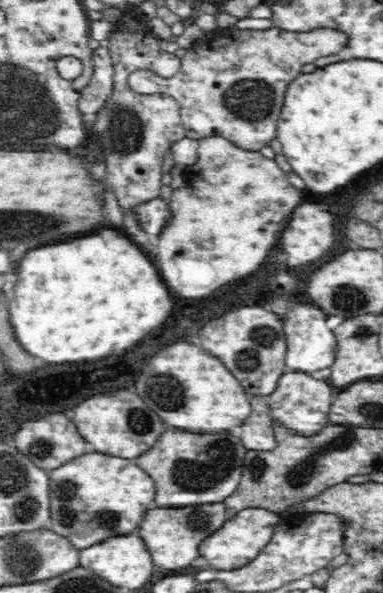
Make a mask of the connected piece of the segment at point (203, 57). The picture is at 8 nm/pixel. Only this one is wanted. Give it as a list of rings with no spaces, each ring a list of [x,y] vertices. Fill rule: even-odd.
[[[278,27],[268,30],[225,29],[218,34],[206,33],[194,42],[181,58],[180,72],[172,78],[162,78],[149,70],[135,70],[128,77],[128,84],[136,94],[169,94],[180,105],[185,136],[192,140],[206,137],[224,137],[239,148],[260,151],[276,138],[277,121],[282,116],[286,88],[300,74],[302,66],[316,64],[320,58],[343,54],[348,40],[345,34],[329,28],[312,32],[295,33]]]

